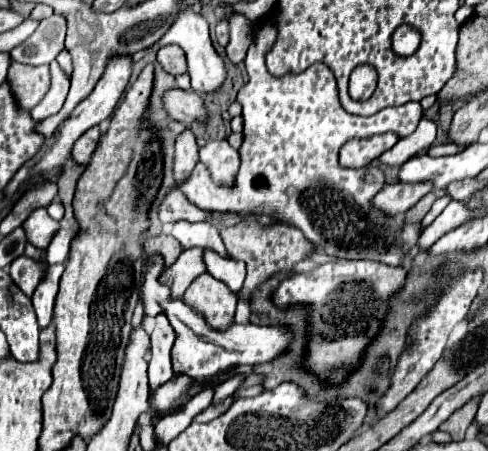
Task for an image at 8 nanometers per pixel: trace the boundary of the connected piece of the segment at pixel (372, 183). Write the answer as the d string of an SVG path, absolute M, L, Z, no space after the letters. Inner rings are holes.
M269 16L269 20L261 22L261 26L253 32L253 42L249 46L245 66L249 74L249 82L239 90L237 102L243 106L243 144L239 148L241 154L241 170L237 174L235 188L219 188L213 184L209 172L201 162L197 162L195 170L191 170L187 182L175 184L177 190L183 190L189 202L199 206L201 210L219 210L219 212L241 212L241 214L257 214L271 216L277 222L287 222L303 230L303 234L319 246L325 254L337 258L365 258L379 260L397 266L403 258L401 250L401 220L393 220L383 212L371 206L371 198L383 188L383 172L381 170L347 170L341 168L337 158L339 150L345 142L353 138L371 138L375 134L393 132L399 138L413 134L417 122L423 116L419 102L407 102L407 106L399 108L383 108L375 116L355 116L347 114L339 102L335 76L325 64L313 64L303 74L273 78L265 64L265 56L277 38L277 22Z

